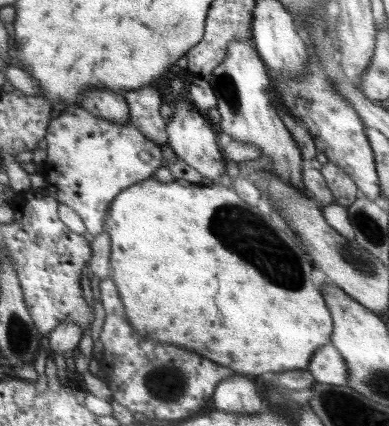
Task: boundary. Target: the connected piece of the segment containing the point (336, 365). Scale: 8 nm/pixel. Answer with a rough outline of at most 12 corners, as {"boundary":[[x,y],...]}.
{"boundary":[[330,341],[306,367],[320,383],[348,383],[350,368]]}

